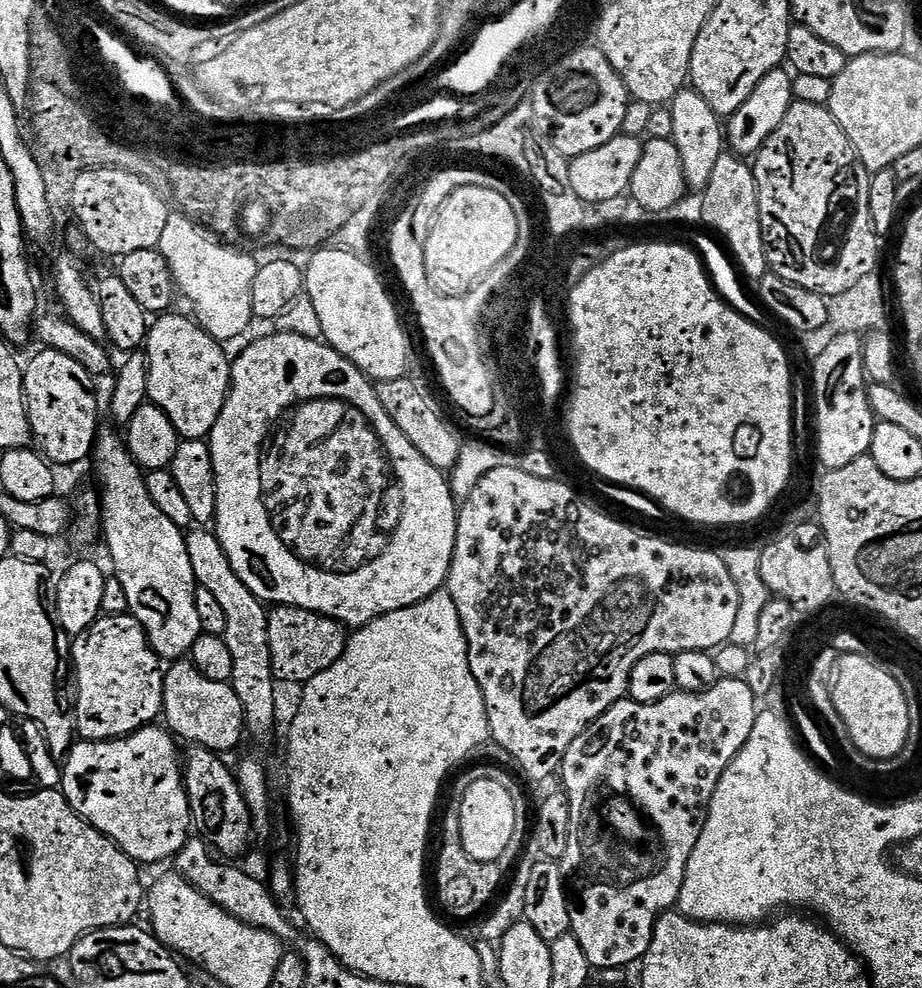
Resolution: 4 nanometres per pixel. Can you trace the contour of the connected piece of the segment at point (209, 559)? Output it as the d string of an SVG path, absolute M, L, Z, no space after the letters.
M192 530L187 533L186 539L190 566L194 566L197 585L210 590L226 614L226 630L223 637L226 646L230 646L230 654L234 658L234 674L230 683L234 694L238 694L242 702L247 735L253 736L260 744L268 744L276 732L276 687L278 687L276 673L272 671L270 654L269 609L264 601L246 587L242 578L234 574L230 558L226 558L226 550L222 550L222 542L215 531Z

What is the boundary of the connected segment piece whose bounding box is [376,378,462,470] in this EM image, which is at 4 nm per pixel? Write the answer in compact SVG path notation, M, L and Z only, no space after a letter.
M411 378L381 380L376 384L376 393L378 402L382 402L386 414L394 418L394 426L398 426L398 430L402 430L406 438L410 438L410 442L420 451L422 458L426 458L435 468L441 470L455 468L460 457L462 439L460 440L459 434L452 429L451 422L440 413L439 406Z

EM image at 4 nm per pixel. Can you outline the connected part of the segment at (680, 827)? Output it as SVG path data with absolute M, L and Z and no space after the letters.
M721 678L705 692L674 691L666 698L653 704L634 702L630 698L618 701L606 714L602 714L588 729L564 751L564 760L560 763L559 779L564 779L563 795L570 802L570 834L566 854L562 861L564 885L568 887L568 905L570 906L570 922L572 933L578 938L586 958L590 958L593 969L624 968L627 964L643 961L654 934L654 926L664 912L675 909L680 899L682 882L686 874L686 866L690 862L690 854L694 854L694 846L698 846L698 838L704 829L704 820L708 817L708 803L712 800L714 790L722 778L722 774L734 762L734 758L746 746L750 738L750 730L754 730L754 722L758 715L758 699L744 678L730 680Z

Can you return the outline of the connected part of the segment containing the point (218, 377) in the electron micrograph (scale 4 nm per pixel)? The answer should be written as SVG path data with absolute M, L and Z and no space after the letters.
M160 314L148 329L146 355L148 358L148 400L170 418L174 430L181 440L202 440L211 437L214 426L222 414L222 406L232 387L232 364L230 356L224 353L225 345L214 339L209 332L200 327L191 315L172 316Z

